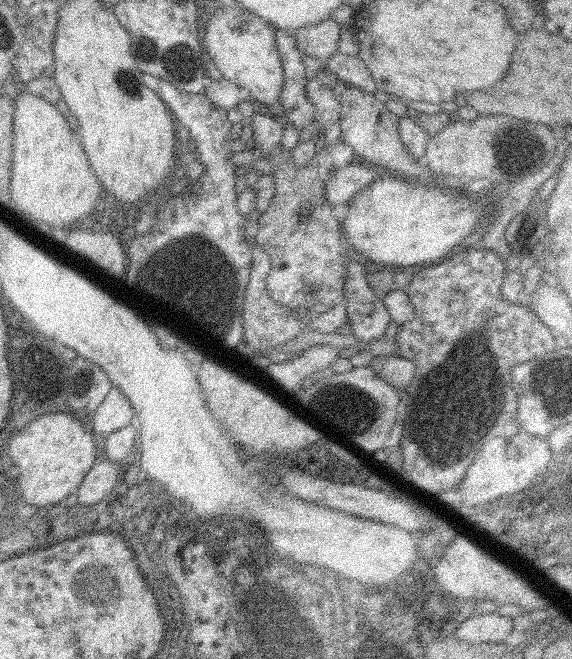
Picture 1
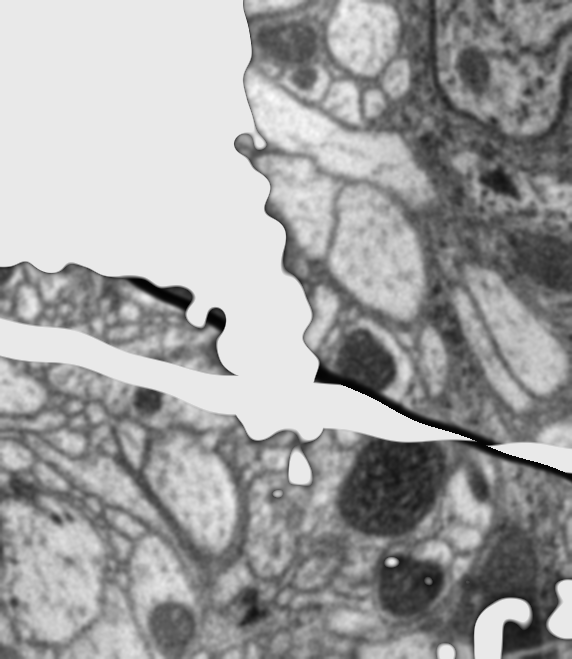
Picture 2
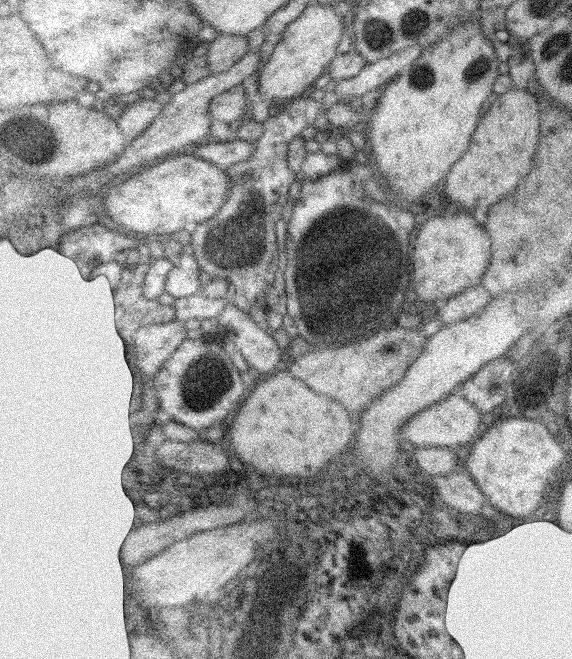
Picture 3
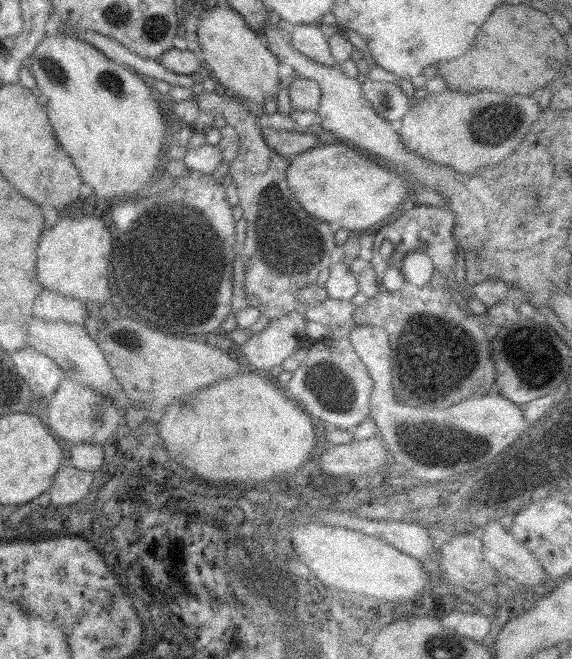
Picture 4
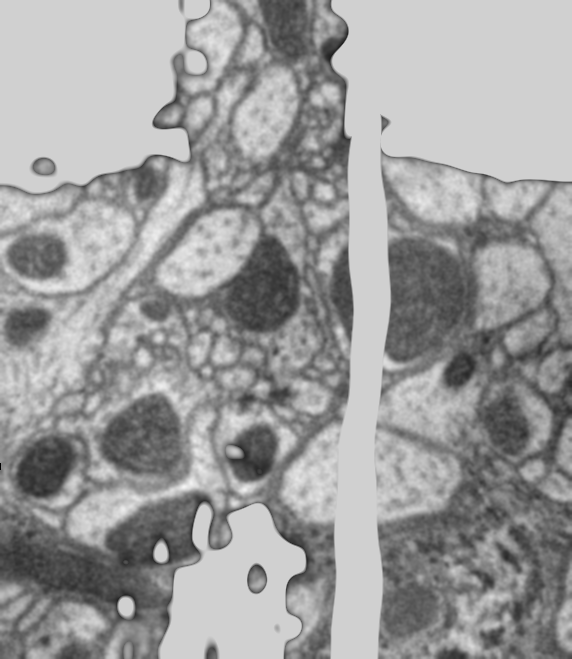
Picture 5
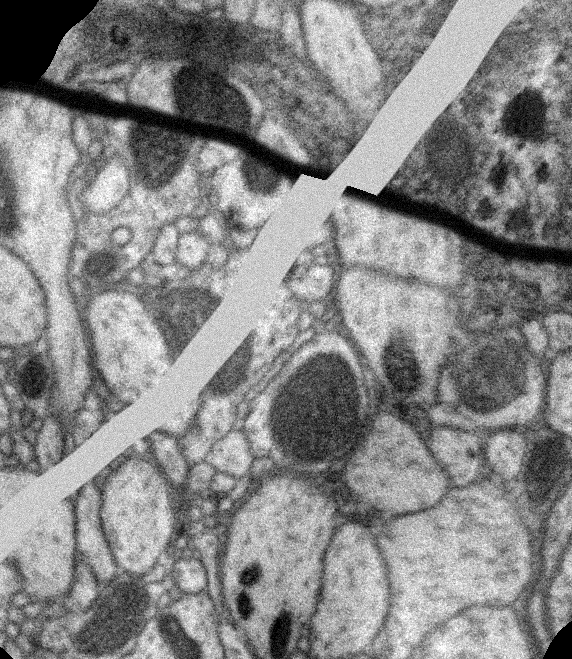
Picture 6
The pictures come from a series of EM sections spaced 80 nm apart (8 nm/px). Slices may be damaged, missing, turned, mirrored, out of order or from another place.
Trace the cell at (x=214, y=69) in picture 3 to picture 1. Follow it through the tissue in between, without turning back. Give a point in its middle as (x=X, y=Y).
(x=321, y=41)

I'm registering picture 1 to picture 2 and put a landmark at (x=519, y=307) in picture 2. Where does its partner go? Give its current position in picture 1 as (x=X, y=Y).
(x=323, y=558)

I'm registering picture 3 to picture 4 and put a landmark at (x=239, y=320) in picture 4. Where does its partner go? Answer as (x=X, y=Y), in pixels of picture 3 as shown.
(x=279, y=323)

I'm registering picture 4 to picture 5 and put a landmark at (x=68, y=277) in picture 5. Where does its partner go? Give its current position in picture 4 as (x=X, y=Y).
(x=474, y=154)

